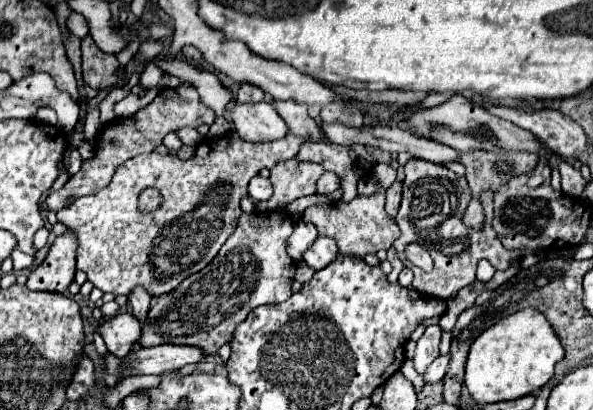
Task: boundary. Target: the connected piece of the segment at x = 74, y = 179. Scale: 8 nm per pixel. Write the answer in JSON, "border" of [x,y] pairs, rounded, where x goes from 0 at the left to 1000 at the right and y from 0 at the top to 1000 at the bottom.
{"border":[[[304,207],[297,217],[277,217],[263,232],[263,241],[246,256],[243,266],[236,266],[233,276],[226,276],[223,285],[199,285],[179,305],[169,310],[162,339],[159,339],[159,378],[155,388],[148,393],[138,393],[138,412],[121,427],[111,451],[94,466],[94,471],[84,471],[81,485],[78,485],[78,500],[84,515],[98,520],[101,510],[115,505],[115,490],[118,485],[132,485],[138,476],[152,476],[152,471],[162,471],[175,456],[182,456],[192,417],[199,402],[206,402],[212,388],[226,383],[226,378],[236,378],[236,373],[253,373],[260,368],[263,359],[273,354],[273,339],[283,329],[283,324],[293,324],[307,310],[337,310],[344,300],[358,305],[361,300],[361,271],[347,256],[341,256],[337,246],[337,232],[327,212],[320,207]]]}

